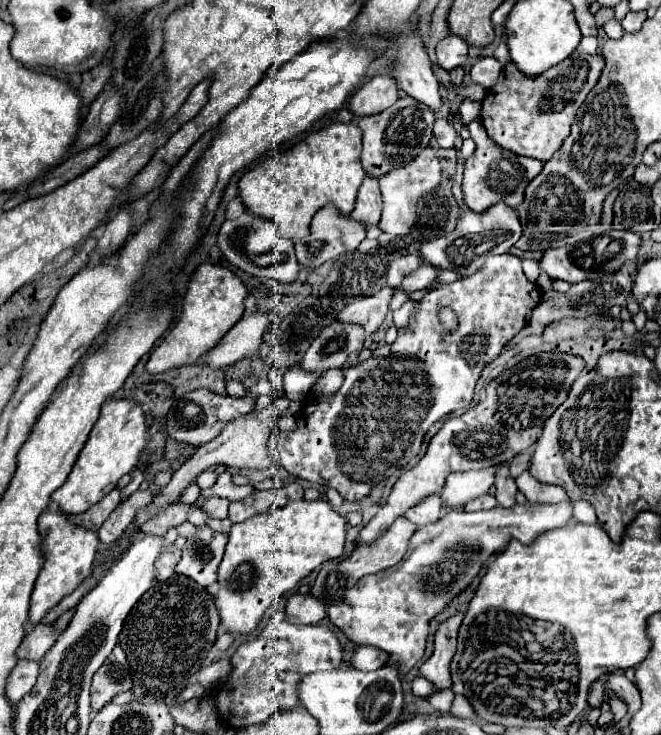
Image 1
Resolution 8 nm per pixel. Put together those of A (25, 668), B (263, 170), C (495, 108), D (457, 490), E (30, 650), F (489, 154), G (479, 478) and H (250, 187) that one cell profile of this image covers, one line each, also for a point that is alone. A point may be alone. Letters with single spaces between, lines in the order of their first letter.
A
B H
C
D G
E
F

